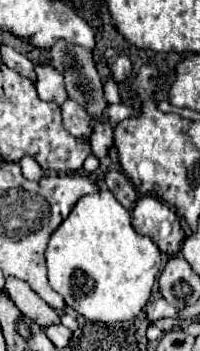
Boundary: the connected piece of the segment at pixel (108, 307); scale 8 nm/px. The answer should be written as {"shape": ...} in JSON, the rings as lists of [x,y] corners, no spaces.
{"shape":[[[102,187],[96,193],[84,195],[56,229],[56,233],[50,237],[46,249],[46,263],[50,285],[64,297],[68,307],[72,307],[90,321],[112,325],[136,317],[148,303],[152,285],[156,283],[156,277],[162,269],[162,253],[150,237],[138,235],[134,231],[130,211],[124,209],[106,187]]]}

